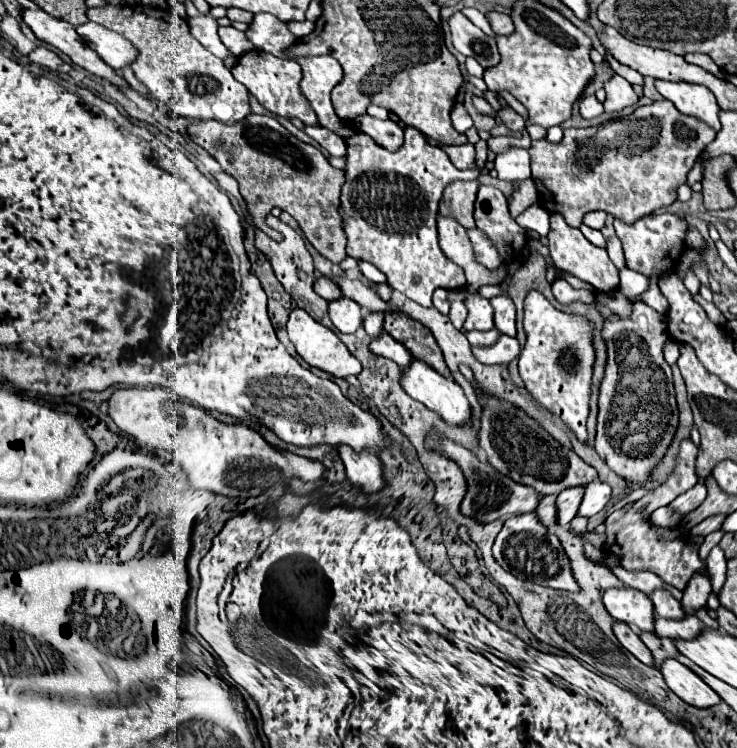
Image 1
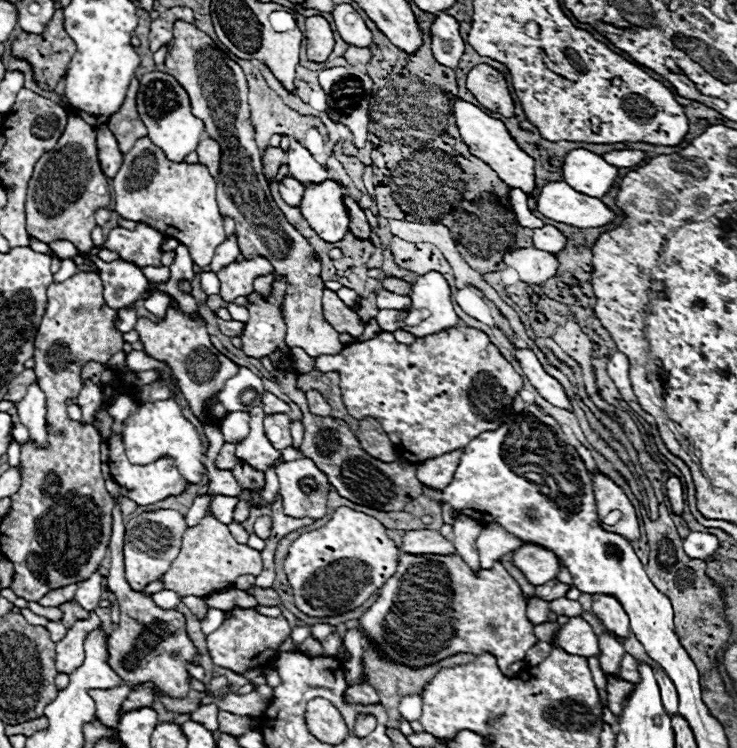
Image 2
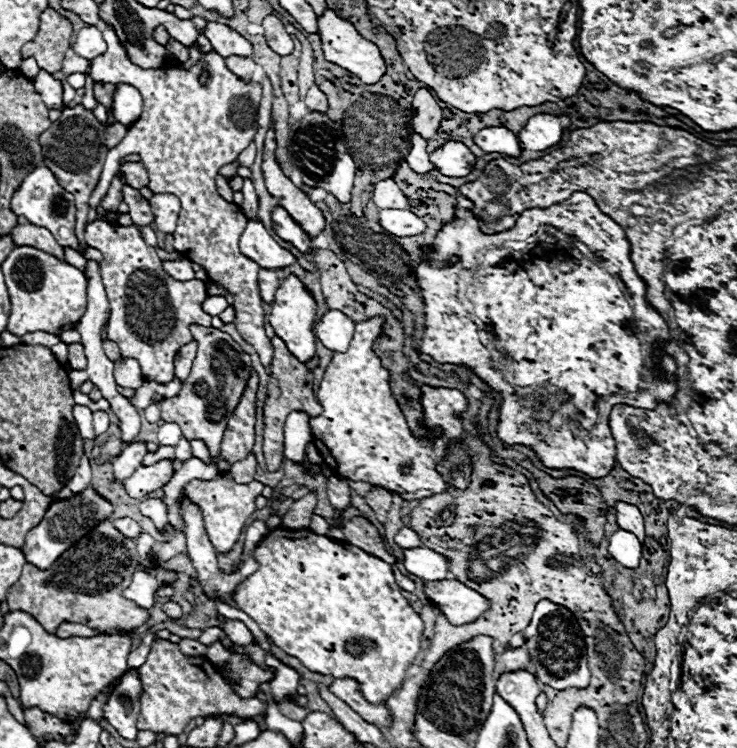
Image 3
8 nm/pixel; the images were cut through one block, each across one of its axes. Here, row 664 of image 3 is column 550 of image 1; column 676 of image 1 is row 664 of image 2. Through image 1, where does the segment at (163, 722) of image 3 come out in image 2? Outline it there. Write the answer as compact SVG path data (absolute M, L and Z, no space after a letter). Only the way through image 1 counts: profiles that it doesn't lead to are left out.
M114 506L114 526L110 536L110 572L108 572L108 590L116 594L120 606L118 630L110 634L110 666L112 670L130 686L142 682L154 682L155 686L171 697L182 698L190 690L186 666L190 662L198 664L198 652L186 634L184 616L176 610L164 610L154 604L150 594L142 590L136 592L124 578L124 518Z

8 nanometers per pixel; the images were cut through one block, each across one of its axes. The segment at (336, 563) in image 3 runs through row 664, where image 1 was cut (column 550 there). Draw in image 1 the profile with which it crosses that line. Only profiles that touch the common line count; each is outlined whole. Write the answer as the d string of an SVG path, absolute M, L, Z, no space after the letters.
M532 290L528 296L526 296L526 300L524 300L524 330L526 330L526 336L528 336L528 340L526 340L526 344L524 344L524 348L522 348L522 352L520 352L520 376L522 376L522 380L524 380L524 384L526 384L526 390L544 406L544 408L548 408L548 410L552 410L554 414L558 414L562 420L564 420L564 424L576 434L576 438L580 440L580 442L588 442L588 436L586 436L586 418L588 418L588 398L590 398L590 380L592 380L592 364L594 364L594 348L592 348L592 342L590 342L590 338L592 338L592 328L590 328L590 322L586 320L586 318L580 318L580 316L570 316L570 314L562 314L562 312L558 312L540 292L536 292L536 290Z

